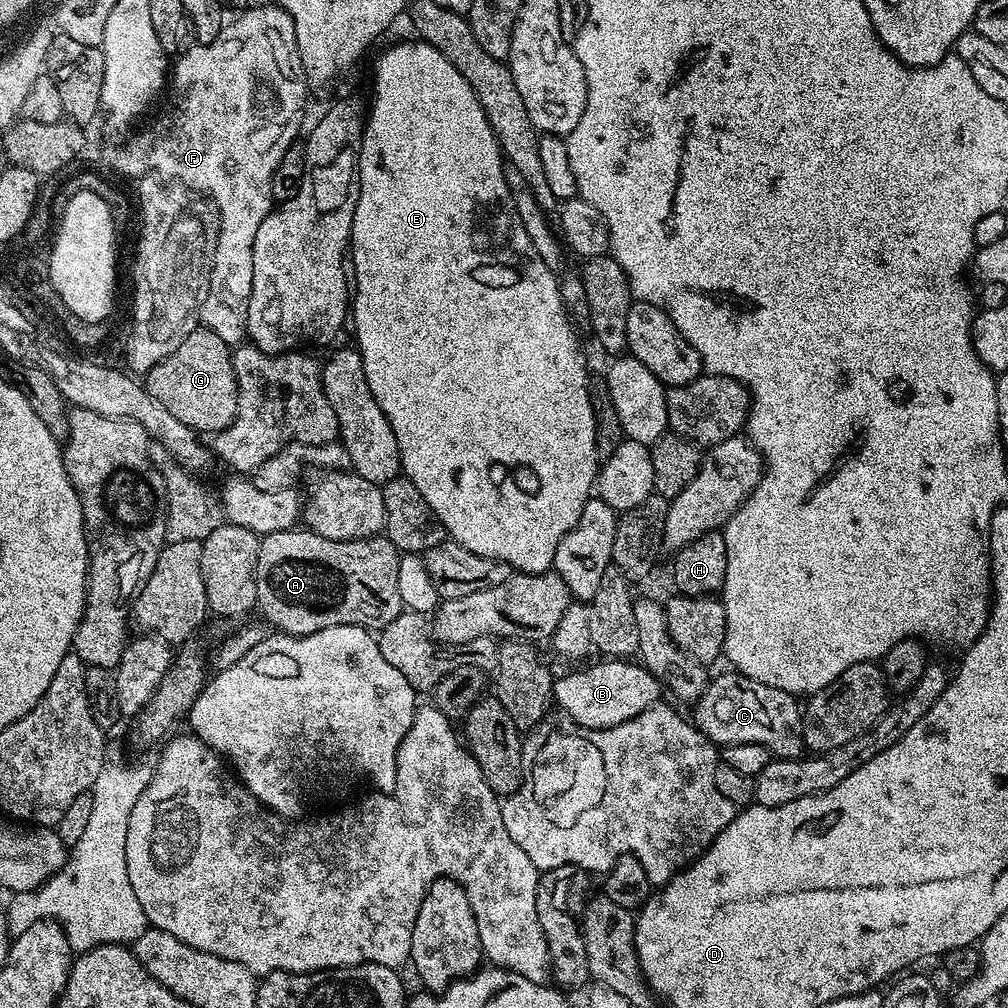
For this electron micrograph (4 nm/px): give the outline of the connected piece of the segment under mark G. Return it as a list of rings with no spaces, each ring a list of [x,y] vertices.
[[[198,326],[158,366],[146,373],[148,393],[178,422],[186,422],[194,431],[201,434],[223,434],[234,422],[238,410],[238,386],[232,369],[233,349],[222,338],[218,338],[208,328]]]

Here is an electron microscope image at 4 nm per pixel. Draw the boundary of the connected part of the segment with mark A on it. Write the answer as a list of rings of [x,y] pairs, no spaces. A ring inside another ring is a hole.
[[[307,530],[271,532],[260,537],[258,546],[258,612],[286,636],[309,636],[339,624],[385,628],[397,623],[405,611],[402,594],[398,594],[401,555],[384,534],[367,540],[331,540]]]

